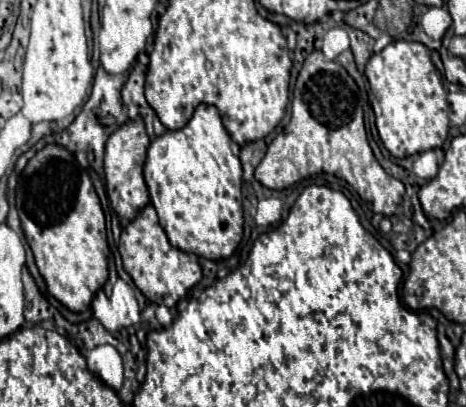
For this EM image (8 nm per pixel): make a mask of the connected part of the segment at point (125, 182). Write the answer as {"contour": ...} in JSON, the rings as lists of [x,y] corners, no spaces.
{"contour":[[[141,117],[121,125],[105,143],[105,187],[111,205],[123,223],[131,221],[135,213],[149,203],[149,191],[143,179],[143,163],[147,147],[149,147],[149,137],[145,133],[145,123],[141,121]]]}

